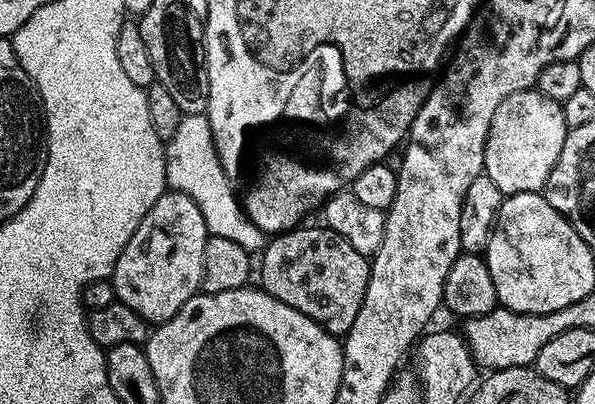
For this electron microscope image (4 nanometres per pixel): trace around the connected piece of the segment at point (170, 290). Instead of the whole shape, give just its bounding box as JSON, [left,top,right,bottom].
[111,191,208,323]

